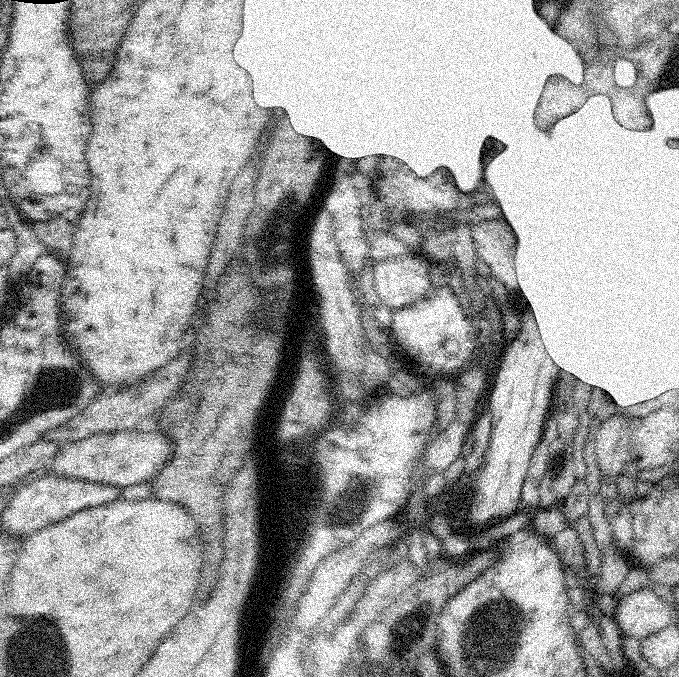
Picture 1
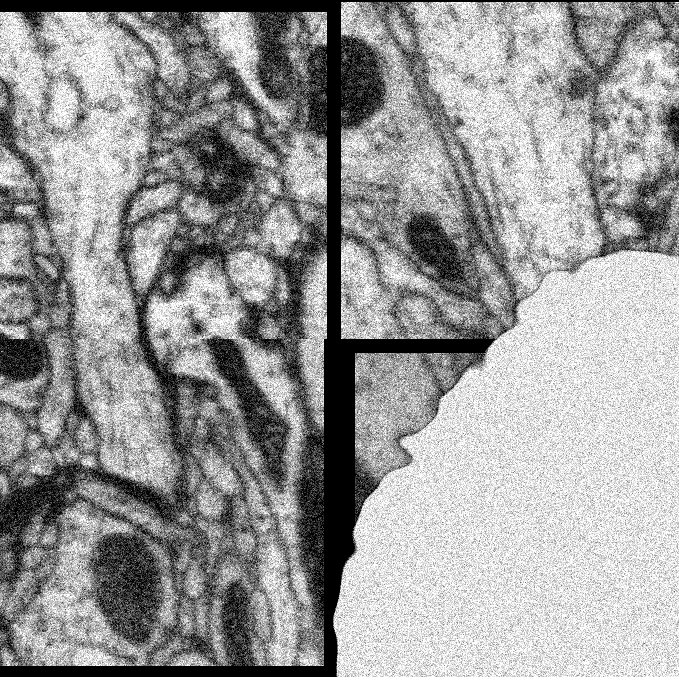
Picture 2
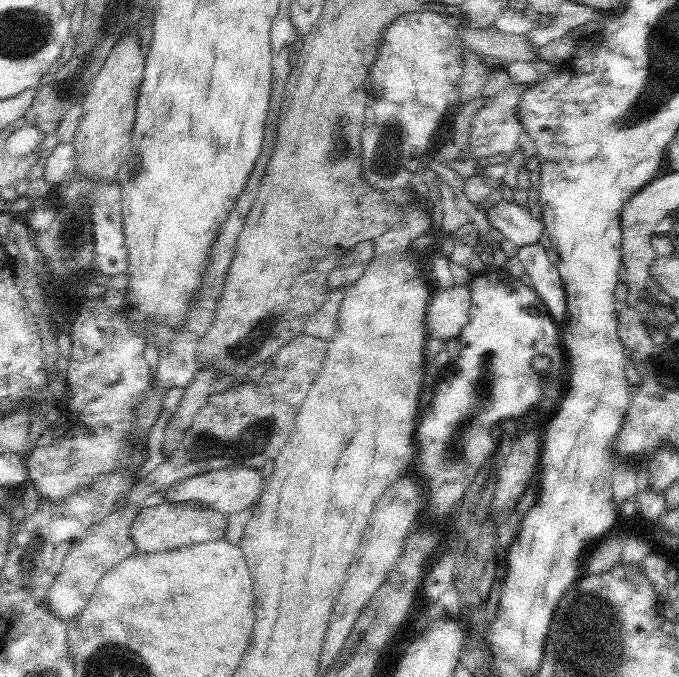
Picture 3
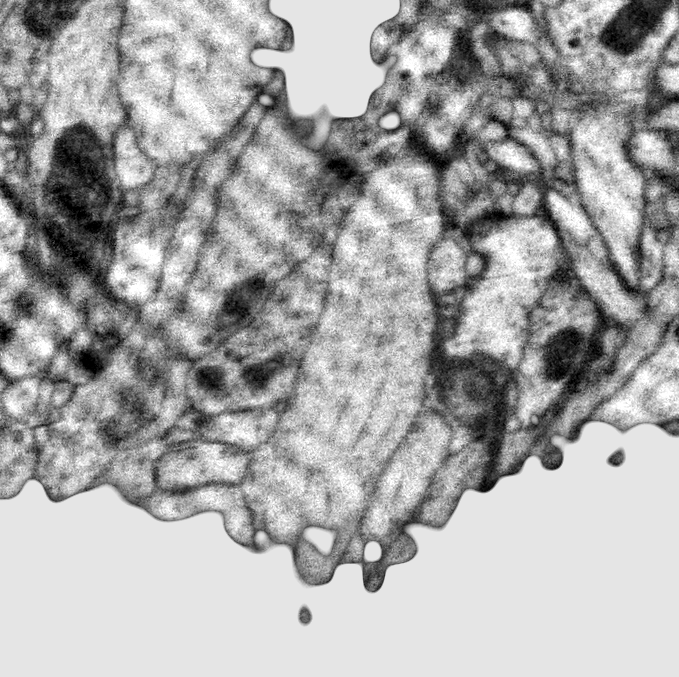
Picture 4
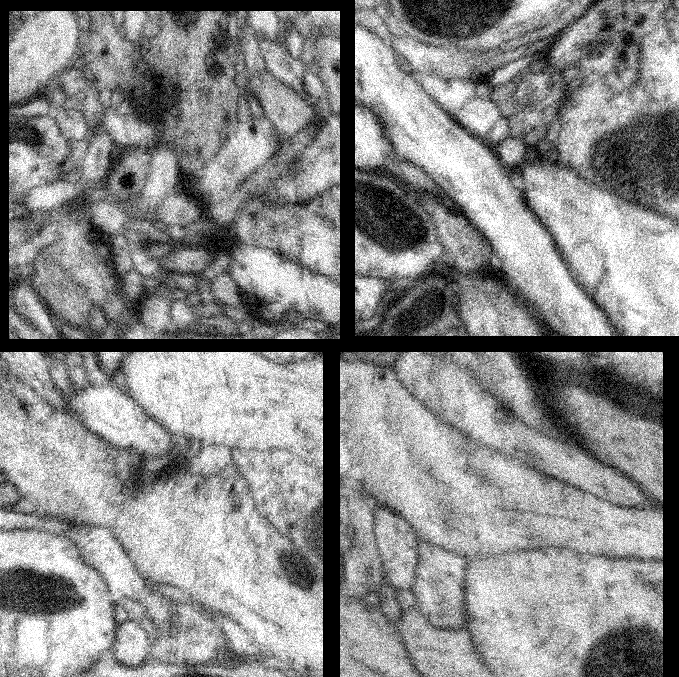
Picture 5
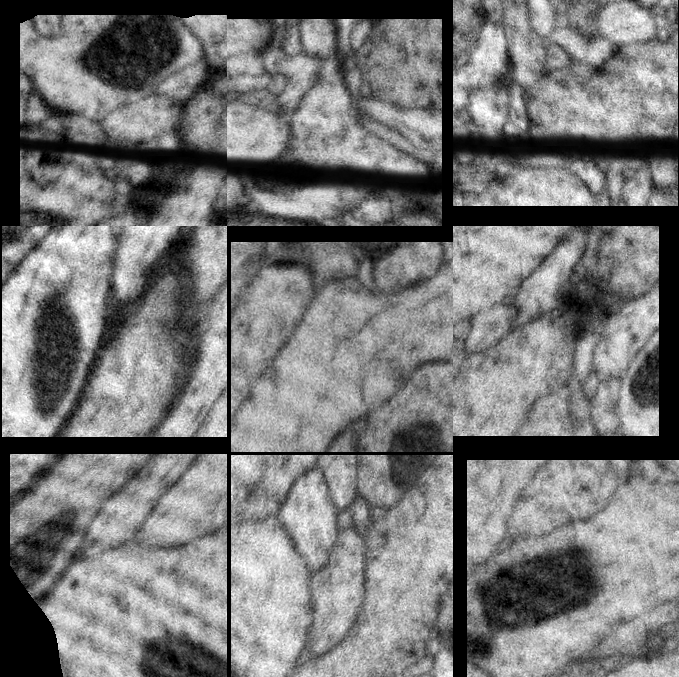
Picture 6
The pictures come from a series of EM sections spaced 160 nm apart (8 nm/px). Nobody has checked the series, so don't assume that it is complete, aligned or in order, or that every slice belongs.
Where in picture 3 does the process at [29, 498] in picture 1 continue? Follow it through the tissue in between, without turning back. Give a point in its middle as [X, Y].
[165, 526]

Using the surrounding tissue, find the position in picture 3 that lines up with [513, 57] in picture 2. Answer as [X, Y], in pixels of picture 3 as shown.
[192, 131]

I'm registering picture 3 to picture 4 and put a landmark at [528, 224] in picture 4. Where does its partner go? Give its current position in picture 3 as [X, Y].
[512, 275]

